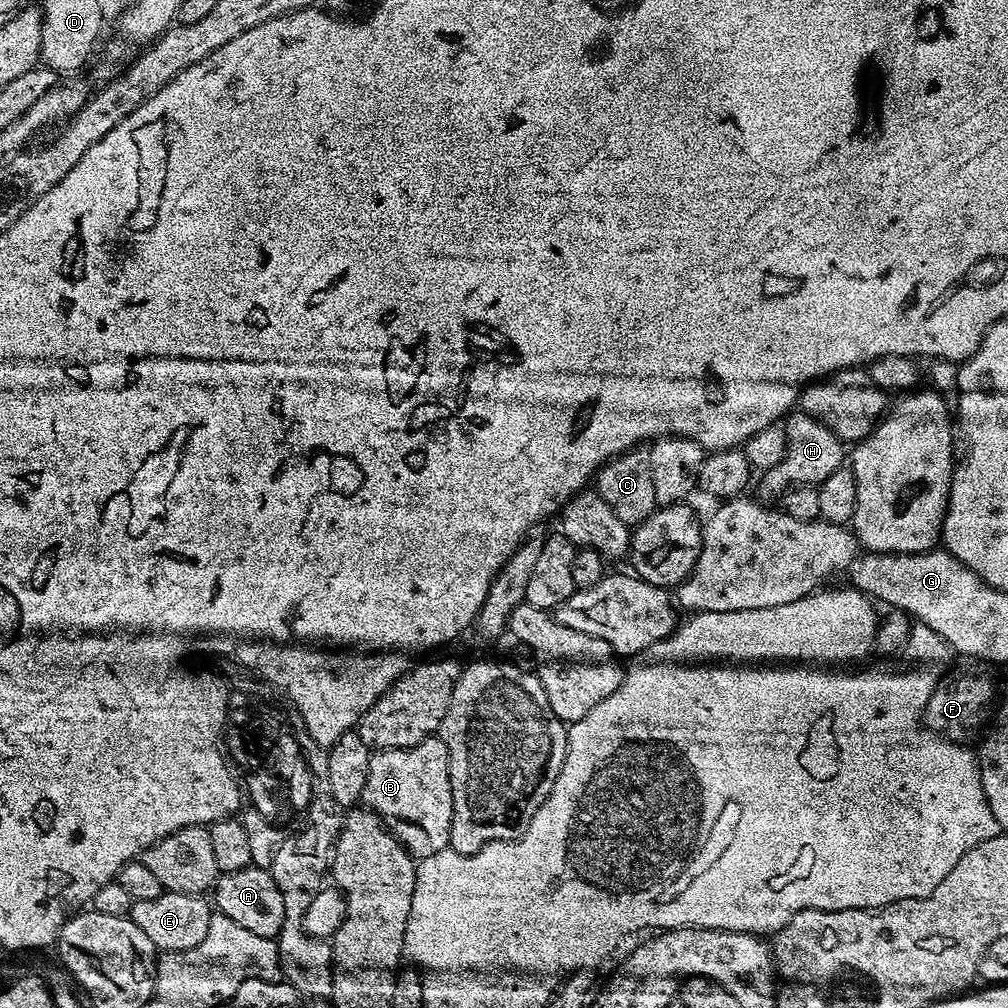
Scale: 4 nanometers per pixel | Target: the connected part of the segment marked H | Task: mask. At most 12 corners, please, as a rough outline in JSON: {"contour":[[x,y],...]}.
{"contour":[[810,414],[783,421],[788,449],[759,477],[764,502],[818,486],[846,464],[845,443]]}

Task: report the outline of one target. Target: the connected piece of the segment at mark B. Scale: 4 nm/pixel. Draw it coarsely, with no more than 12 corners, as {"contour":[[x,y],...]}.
{"contour":[[439,735],[373,751],[363,803],[413,860],[449,847]]}

